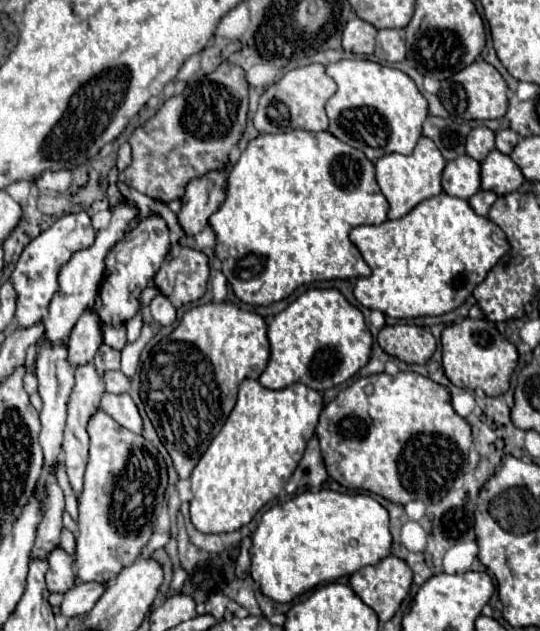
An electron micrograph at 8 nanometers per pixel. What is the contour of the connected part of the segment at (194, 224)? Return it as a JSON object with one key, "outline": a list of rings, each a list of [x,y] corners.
{"outline":[[[210,171],[186,185],[182,209],[178,213],[178,221],[186,235],[194,237],[208,225],[208,217],[224,201],[224,185],[226,179],[222,171]]]}

